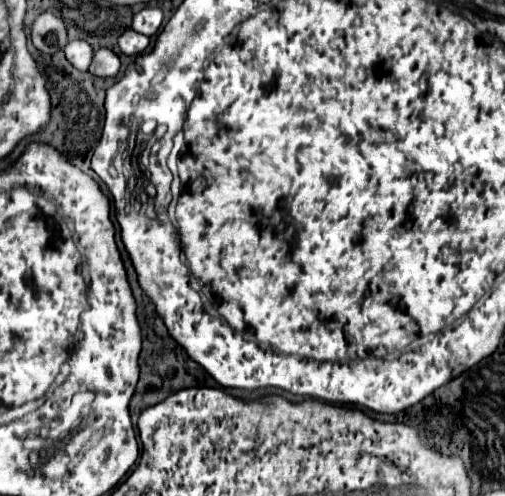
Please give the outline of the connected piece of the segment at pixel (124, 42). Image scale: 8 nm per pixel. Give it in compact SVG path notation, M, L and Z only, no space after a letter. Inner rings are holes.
M125 30L121 36L119 36L119 48L123 54L127 56L133 56L133 54L141 54L149 44L149 38L147 36L141 36L133 30Z

